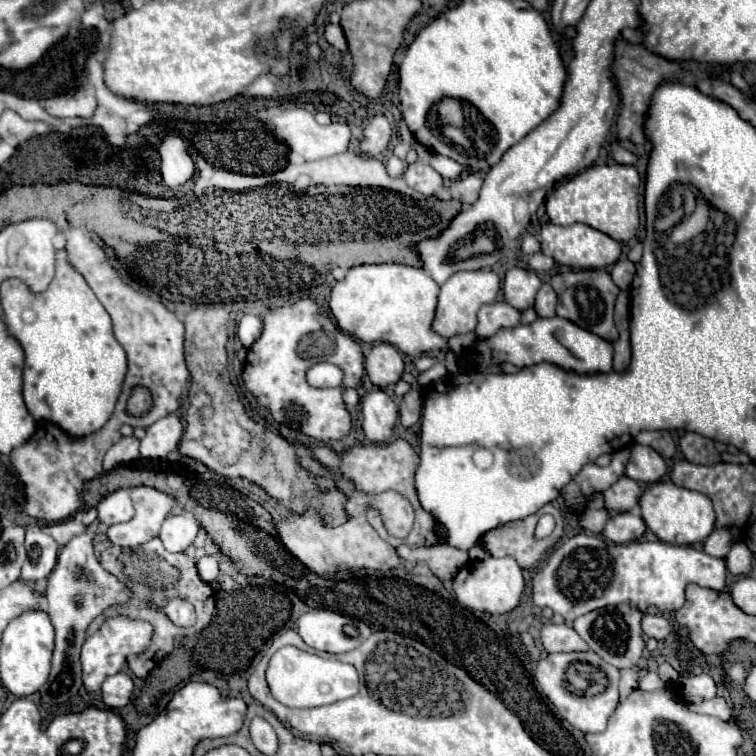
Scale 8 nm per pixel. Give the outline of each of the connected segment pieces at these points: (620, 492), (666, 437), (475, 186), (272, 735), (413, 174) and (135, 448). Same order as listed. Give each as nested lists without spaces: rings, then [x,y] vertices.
[[[619,477],[617,483],[613,483],[607,491],[603,491],[603,497],[605,497],[605,507],[609,511],[631,511],[637,507],[637,501],[639,501],[639,495],[641,495],[641,487],[639,483],[635,483],[633,479],[629,477]]]
[[[643,431],[643,433],[639,433],[635,437],[635,443],[653,447],[665,459],[675,455],[675,441],[673,441],[673,437],[667,431]]]
[[[467,175],[465,179],[459,177],[449,185],[453,199],[459,199],[463,205],[473,205],[479,199],[479,189],[483,187],[483,179],[479,175]]]
[[[255,717],[251,721],[249,729],[251,729],[251,739],[253,739],[255,747],[265,755],[275,755],[275,751],[277,751],[277,733],[275,733],[275,729],[263,717]]]
[[[417,161],[417,163],[409,165],[405,169],[403,179],[407,181],[407,185],[411,189],[419,191],[425,197],[431,197],[443,185],[443,177],[429,163],[423,163],[423,161]]]
[[[135,435],[129,437],[121,437],[105,455],[105,471],[113,469],[115,465],[121,463],[129,463],[129,461],[137,461],[139,459],[139,439]]]

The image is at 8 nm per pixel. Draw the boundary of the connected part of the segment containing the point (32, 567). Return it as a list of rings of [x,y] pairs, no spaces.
[[[29,527],[25,537],[25,547],[27,547],[27,561],[23,565],[21,579],[25,583],[47,579],[57,563],[59,545],[55,543],[55,539],[43,533],[39,527]]]

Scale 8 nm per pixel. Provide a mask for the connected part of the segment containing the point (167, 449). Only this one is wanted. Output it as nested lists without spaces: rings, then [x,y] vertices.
[[[167,415],[147,427],[147,435],[141,439],[141,457],[145,459],[165,459],[183,435],[183,425],[177,415]]]

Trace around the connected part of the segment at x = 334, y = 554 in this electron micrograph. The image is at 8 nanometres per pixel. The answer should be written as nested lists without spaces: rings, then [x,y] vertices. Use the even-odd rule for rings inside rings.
[[[353,489],[351,493],[347,493],[347,503],[345,503],[345,513],[349,519],[337,527],[325,525],[323,515],[311,505],[307,505],[303,513],[289,513],[283,519],[273,519],[275,529],[279,533],[279,539],[281,539],[281,545],[299,563],[303,563],[309,571],[313,571],[315,575],[321,575],[321,577],[329,577],[329,579],[343,577],[343,575],[339,575],[341,569],[391,571],[391,569],[399,567],[401,559],[399,559],[395,547],[391,547],[385,539],[381,539],[379,533],[369,525],[369,521],[363,519],[363,509],[367,507],[369,499],[375,499],[375,497],[401,499],[401,495],[395,491],[385,491],[381,495],[375,495],[375,493],[363,493],[359,489]]]

